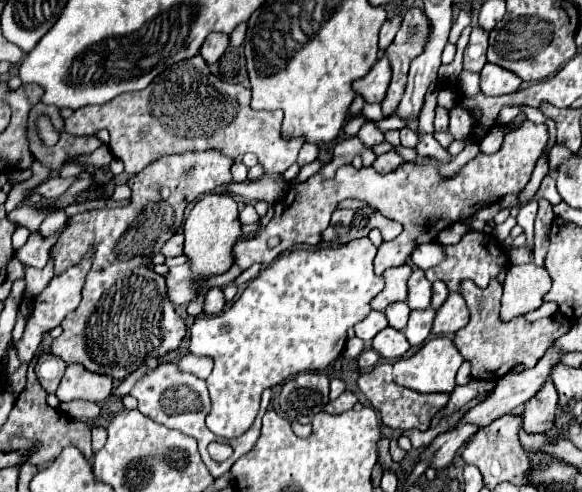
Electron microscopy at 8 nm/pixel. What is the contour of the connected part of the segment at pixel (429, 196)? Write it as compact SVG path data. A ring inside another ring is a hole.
M527 120L521 128L505 134L505 140L503 140L499 152L495 152L491 156L477 154L451 180L443 180L439 176L439 166L435 166L431 158L425 158L423 162L411 162L411 164L405 162L395 172L389 172L385 176L377 174L373 168L355 170L351 164L341 166L333 180L325 180L319 174L315 174L307 182L291 186L287 196L275 204L273 220L267 226L263 226L253 238L241 240L235 246L235 250L233 250L235 264L225 274L211 276L203 282L193 282L191 270L187 264L169 268L163 274L165 284L167 284L167 296L175 306L187 304L189 300L193 300L199 294L201 286L203 288L213 288L213 286L223 288L223 286L231 284L235 280L235 276L239 276L243 270L247 270L255 262L271 264L279 254L283 254L285 250L289 250L295 244L316 246L321 242L323 230L329 226L329 218L331 218L333 210L337 208L337 204L341 200L347 200L347 198L357 198L357 200L369 202L383 216L403 224L403 232L395 240L383 242L379 246L375 260L373 260L375 274L381 276L387 268L405 264L409 260L413 248L417 248L419 244L433 242L437 238L439 230L459 222L459 218L473 216L477 210L501 200L505 194L521 192L527 186L527 182L531 180L531 172L535 168L535 162L545 146L547 146L545 126L533 124ZM271 236L281 238L281 244L273 250L267 248L267 240Z

